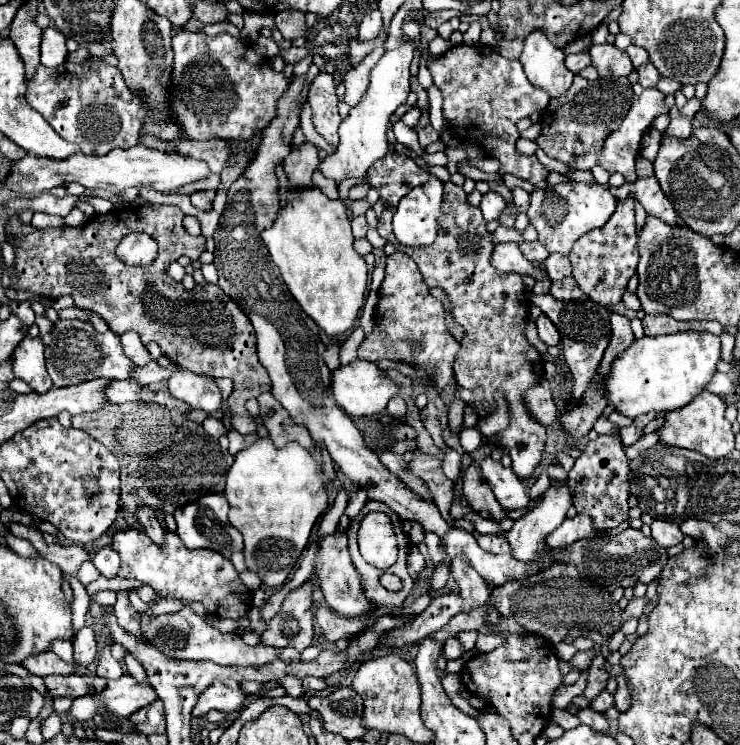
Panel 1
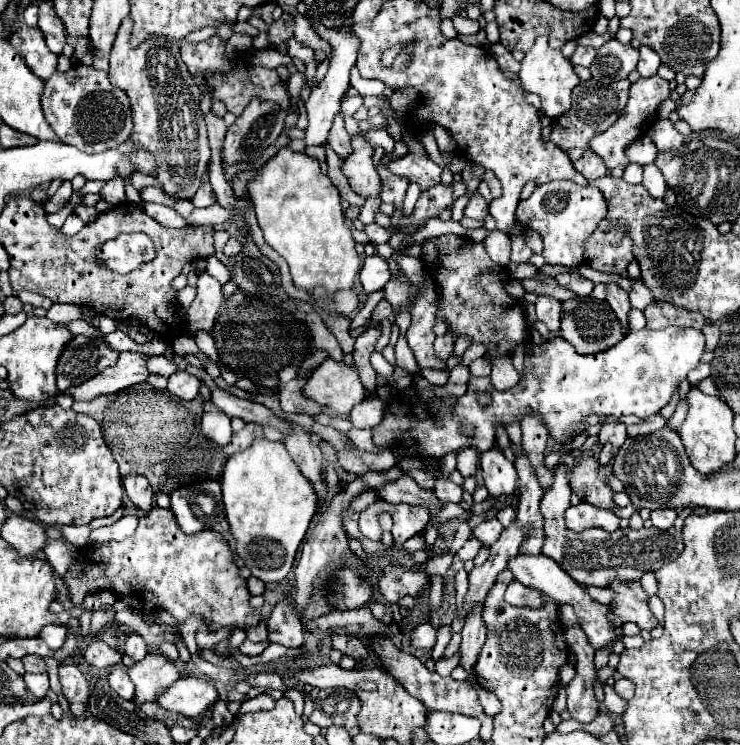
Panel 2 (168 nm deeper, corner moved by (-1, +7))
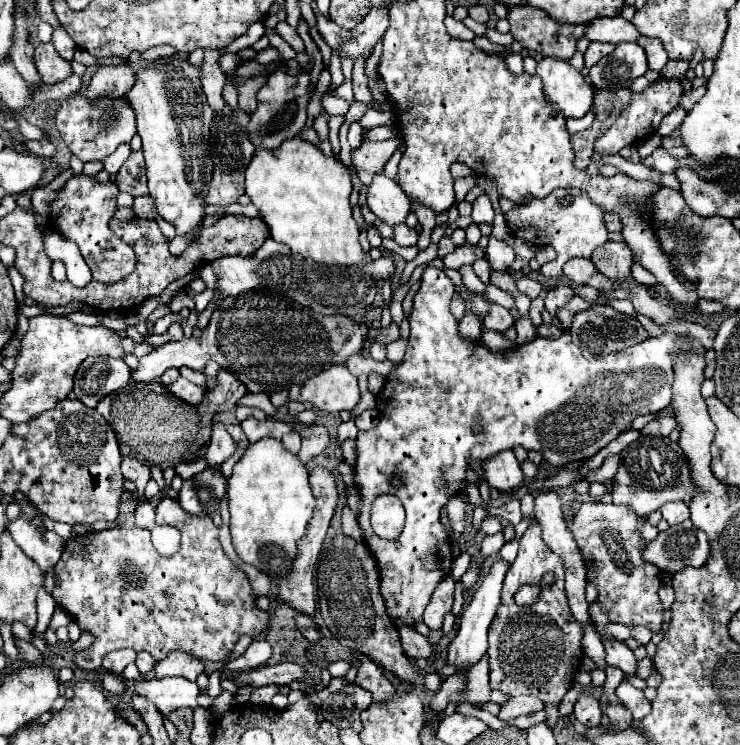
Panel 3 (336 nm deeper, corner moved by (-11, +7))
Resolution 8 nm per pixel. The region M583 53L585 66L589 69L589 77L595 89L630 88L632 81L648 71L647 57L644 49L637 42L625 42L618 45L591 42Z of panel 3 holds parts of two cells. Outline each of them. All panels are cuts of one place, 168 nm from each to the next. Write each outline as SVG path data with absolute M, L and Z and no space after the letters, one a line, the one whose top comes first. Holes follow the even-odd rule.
M591 42L588 50L583 53L585 59L585 66L590 69L592 66L597 65L598 61L607 55L610 55L615 50L615 45L610 43Z
M637 42L615 45L615 50L589 69L595 89L630 88L632 81L648 71L644 49Z

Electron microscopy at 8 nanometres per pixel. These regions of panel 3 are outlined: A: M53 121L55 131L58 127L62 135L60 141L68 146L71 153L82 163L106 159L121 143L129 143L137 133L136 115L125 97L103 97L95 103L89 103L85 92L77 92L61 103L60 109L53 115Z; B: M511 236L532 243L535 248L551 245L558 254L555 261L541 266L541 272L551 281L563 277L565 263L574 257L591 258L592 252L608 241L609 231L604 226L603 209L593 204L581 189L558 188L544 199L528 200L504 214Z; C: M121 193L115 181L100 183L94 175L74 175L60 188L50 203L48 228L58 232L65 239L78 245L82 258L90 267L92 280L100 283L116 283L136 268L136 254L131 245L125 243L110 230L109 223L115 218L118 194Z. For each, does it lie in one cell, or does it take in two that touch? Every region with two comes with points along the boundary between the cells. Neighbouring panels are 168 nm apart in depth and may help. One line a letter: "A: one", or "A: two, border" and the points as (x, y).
A: one
B: one
C: one

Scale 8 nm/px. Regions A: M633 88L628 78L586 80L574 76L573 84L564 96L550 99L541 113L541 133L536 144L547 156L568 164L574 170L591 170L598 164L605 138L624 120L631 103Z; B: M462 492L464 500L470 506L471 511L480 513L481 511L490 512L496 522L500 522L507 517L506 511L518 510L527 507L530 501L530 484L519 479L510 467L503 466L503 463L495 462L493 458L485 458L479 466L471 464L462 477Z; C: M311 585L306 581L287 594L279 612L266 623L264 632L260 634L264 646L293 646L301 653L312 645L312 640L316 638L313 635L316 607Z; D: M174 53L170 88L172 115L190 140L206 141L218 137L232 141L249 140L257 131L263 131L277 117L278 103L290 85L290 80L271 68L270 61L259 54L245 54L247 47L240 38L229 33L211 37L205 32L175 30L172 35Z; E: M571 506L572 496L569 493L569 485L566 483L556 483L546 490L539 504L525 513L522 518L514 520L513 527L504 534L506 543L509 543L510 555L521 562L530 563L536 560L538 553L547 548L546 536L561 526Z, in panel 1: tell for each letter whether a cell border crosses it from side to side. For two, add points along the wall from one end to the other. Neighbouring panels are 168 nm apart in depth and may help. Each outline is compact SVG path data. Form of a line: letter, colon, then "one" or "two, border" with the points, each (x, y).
A: one
B: two, border (479, 466), (480, 474), (486, 481), (496, 501), (505, 511)
C: one
D: one
E: one

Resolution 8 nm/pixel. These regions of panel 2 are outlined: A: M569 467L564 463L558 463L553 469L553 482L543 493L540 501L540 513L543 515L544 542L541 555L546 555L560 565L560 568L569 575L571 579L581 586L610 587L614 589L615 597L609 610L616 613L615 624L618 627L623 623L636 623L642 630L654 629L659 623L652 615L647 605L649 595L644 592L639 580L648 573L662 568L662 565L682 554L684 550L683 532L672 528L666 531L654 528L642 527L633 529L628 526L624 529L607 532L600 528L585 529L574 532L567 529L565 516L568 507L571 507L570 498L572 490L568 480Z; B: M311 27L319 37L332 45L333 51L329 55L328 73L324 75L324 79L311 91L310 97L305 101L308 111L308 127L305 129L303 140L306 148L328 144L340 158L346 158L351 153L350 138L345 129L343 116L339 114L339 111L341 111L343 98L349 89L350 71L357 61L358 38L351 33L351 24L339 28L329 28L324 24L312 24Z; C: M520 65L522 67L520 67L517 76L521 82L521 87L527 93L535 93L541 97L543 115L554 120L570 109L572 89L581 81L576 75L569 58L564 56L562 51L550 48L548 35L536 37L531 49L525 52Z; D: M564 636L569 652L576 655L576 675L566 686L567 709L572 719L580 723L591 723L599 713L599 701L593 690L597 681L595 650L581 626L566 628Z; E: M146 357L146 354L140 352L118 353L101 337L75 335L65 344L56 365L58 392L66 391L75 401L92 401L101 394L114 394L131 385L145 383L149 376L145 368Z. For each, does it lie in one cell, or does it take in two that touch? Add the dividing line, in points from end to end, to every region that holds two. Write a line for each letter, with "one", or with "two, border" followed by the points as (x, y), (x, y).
A: two, border (638, 581), (629, 580), (624, 582), (615, 579), (608, 586)
B: two, border (339, 114), (333, 119), (328, 129), (327, 143)
C: one
D: one
E: two, border (119, 353), (116, 361), (109, 367), (105, 367), (88, 379), (65, 390)

